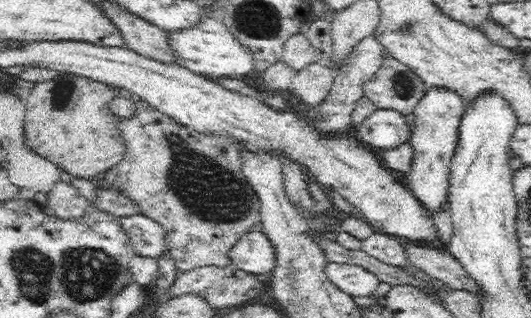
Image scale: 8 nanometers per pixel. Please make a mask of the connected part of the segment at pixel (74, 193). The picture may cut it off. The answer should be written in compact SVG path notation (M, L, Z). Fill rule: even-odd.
M62 180L48 191L45 202L62 219L80 219L89 203L76 187Z

